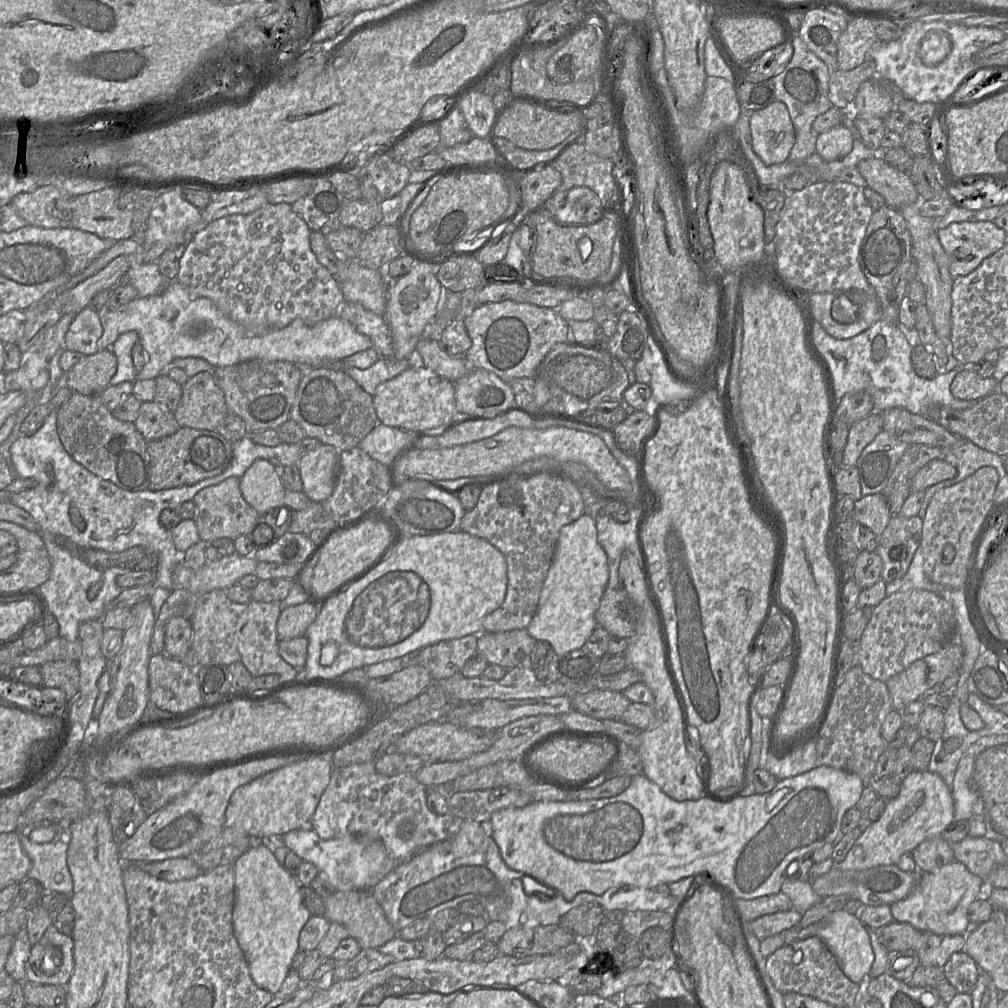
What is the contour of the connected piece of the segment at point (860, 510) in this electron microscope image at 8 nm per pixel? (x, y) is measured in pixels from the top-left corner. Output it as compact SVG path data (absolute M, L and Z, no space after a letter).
M882 494L866 495L855 501L852 516L861 526L869 528L876 536L883 533L892 517Z

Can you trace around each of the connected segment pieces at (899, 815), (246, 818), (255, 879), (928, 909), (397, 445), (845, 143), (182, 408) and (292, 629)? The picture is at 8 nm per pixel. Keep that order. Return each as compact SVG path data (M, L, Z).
M914 770L900 783L900 792L887 805L882 816L856 840L846 858L836 863L845 870L865 870L881 865L896 865L900 857L929 837L941 836L954 821L951 789L936 773Z
M331 755L310 756L239 786L230 797L225 827L256 839L310 827L310 820L333 769Z
M263 844L253 846L234 863L235 899L232 913L234 935L241 947L253 981L262 989L276 994L281 988L291 962L299 949L299 935L312 915L303 903L300 883L294 875L281 865L268 847Z
M954 860L932 872L920 873L913 891L890 907L895 921L909 923L921 932L962 935L970 922L967 916L969 906L984 892L984 881L964 864Z
M379 423L357 447L371 458L391 467L404 451L414 447L419 435Z
M847 124L837 125L817 135L816 152L826 161L839 160L853 148L854 138Z
M213 372L198 373L183 384L182 397L173 414L179 428L216 431L228 409Z
M307 600L295 606L283 608L277 621L279 641L304 636L318 612L319 607Z

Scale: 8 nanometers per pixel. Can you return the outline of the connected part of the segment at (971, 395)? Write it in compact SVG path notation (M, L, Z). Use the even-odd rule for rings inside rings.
M974 369L958 373L950 385L952 395L960 400L982 399L997 389L997 380L993 377L983 378Z

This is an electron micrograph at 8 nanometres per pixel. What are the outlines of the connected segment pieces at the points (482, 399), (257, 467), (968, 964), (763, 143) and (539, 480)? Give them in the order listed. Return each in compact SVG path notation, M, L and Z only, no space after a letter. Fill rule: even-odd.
M472 369L454 385L456 409L470 419L493 418L516 407L509 383L483 369Z
M265 459L256 460L240 478L240 490L260 515L284 505L286 488L280 470Z
M964 951L953 953L942 969L958 993L970 993L980 974L977 963Z
M774 100L750 118L751 143L766 165L786 161L795 143L795 130L786 105Z
M540 472L529 476L510 476L482 488L477 504L463 515L460 530L490 542L504 555L507 564L505 599L485 617L482 631L527 629L538 607L559 532L584 512L578 485L564 475Z

